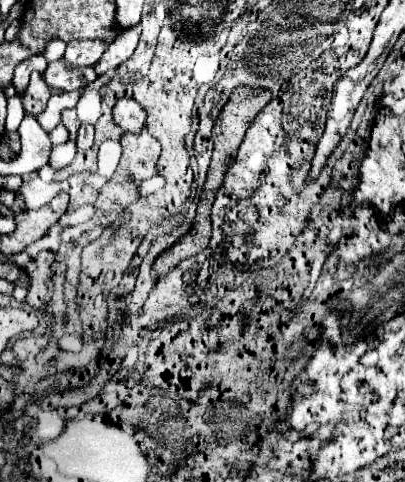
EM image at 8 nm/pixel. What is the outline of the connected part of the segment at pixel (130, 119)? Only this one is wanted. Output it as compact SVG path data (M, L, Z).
M123 96L117 100L113 108L113 118L115 122L125 130L125 132L141 132L147 120L147 112L143 112L143 106L129 96Z

